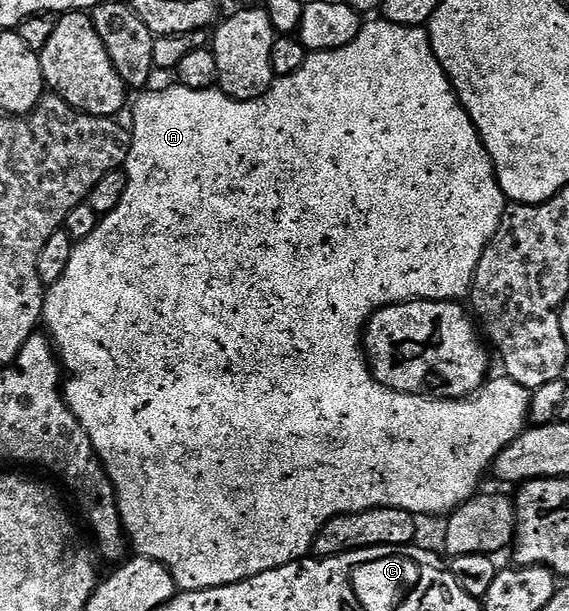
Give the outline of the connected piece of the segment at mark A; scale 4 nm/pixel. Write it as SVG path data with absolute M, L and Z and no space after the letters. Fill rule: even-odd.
M386 19L378 20L368 20L357 35L357 39L353 39L353 43L337 51L308 52L301 71L295 71L288 77L278 78L264 97L258 97L252 101L234 101L218 88L190 89L178 83L172 83L168 89L151 87L142 95L136 96L139 98L136 101L134 98L133 101L135 129L133 125L131 150L125 166L127 175L125 195L121 203L117 203L115 210L100 220L97 231L93 231L89 239L76 244L73 259L69 259L69 267L65 267L65 275L61 275L61 279L57 279L57 283L46 290L43 298L42 324L45 329L47 325L46 332L57 350L57 356L67 376L63 385L63 398L67 400L68 407L85 427L95 448L95 454L99 456L99 462L102 463L108 479L113 483L117 495L117 507L123 520L123 532L127 535L130 548L140 557L157 559L157 563L165 563L165 567L173 575L176 586L180 590L192 593L202 589L225 587L261 575L265 571L285 567L294 561L302 561L312 552L315 536L321 531L321 527L325 527L325 523L329 523L329 519L337 515L381 507L397 507L416 515L450 514L476 496L483 472L486 469L488 472L494 466L497 455L501 455L501 451L505 451L505 447L509 447L509 443L513 443L513 439L520 437L524 429L528 428L531 416L531 390L521 387L521 383L513 383L505 375L499 375L496 381L488 380L476 393L472 393L469 399L436 399L393 391L377 383L371 373L371 368L367 365L367 357L363 353L363 330L367 328L367 321L378 309L384 309L387 305L399 305L402 301L462 302L470 294L471 281L475 278L477 263L481 263L481 255L485 247L489 247L503 218L503 210L509 204L507 198L503 196L495 174L495 165L491 162L491 156L487 148L483 146L482 139L479 138L473 119L469 119L437 55L433 55L430 32L417 25L398 25Z

